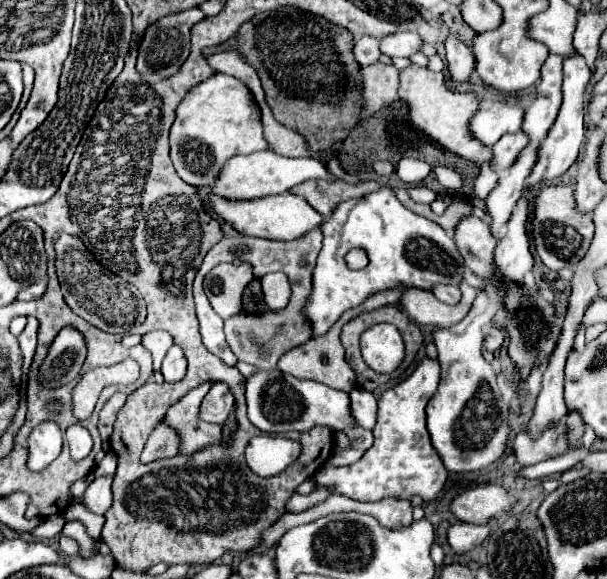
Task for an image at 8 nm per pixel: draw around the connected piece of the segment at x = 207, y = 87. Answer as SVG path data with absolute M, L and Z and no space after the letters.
M217 72L213 74L207 82L201 82L193 86L187 96L179 102L177 106L177 118L171 126L169 134L169 146L171 146L171 160L173 166L177 168L177 174L191 186L209 186L213 184L217 172L225 164L225 160L233 154L249 154L257 150L265 150L267 142L263 138L263 128L261 128L261 112L255 104L255 98L251 96L249 88L235 76Z

